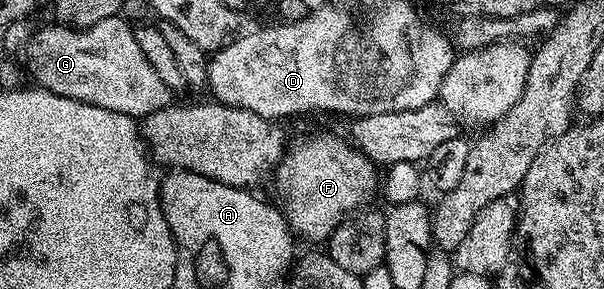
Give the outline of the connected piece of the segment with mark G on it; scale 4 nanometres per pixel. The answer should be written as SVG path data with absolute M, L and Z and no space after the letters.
M114 16L99 20L99 24L74 29L72 26L52 24L28 35L29 47L25 50L25 58L29 61L29 74L40 89L50 90L59 96L67 96L71 100L79 100L87 104L95 104L99 108L111 108L111 112L126 114L129 118L140 120L151 112L159 112L159 108L170 105L171 92L155 68L147 64L147 56L139 52L139 44L135 44L133 26L125 18Z

